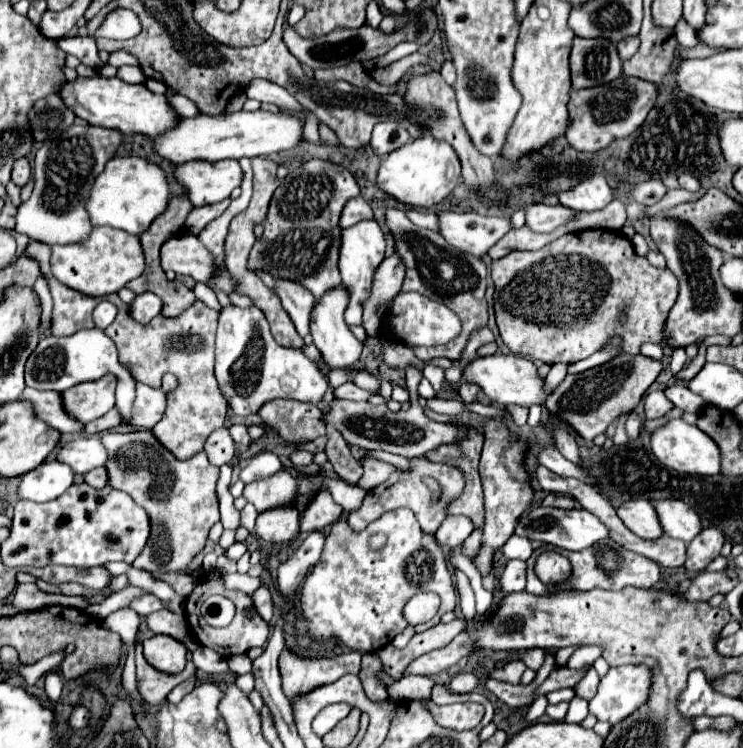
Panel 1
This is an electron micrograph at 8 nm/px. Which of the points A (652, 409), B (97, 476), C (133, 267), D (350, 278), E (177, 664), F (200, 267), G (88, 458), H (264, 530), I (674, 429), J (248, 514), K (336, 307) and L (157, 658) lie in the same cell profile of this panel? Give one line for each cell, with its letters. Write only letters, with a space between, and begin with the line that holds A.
A
B
C
D
E L
F
G
H
I
J
K

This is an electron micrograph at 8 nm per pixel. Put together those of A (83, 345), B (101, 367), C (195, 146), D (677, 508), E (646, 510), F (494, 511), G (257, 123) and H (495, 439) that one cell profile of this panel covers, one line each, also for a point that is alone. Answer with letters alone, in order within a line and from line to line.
A B
C G
D
E
F H

